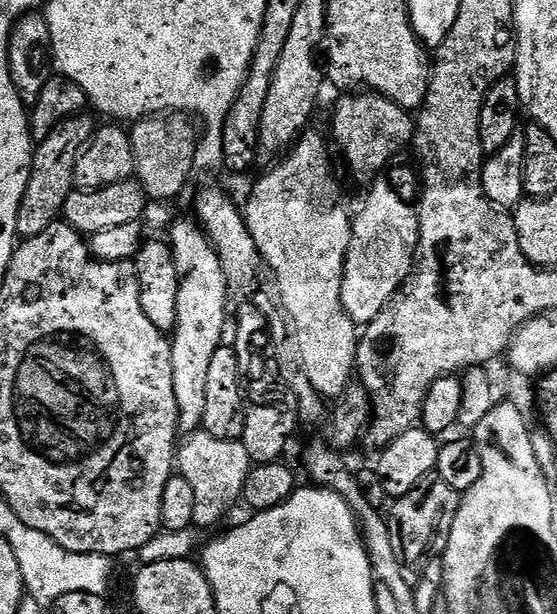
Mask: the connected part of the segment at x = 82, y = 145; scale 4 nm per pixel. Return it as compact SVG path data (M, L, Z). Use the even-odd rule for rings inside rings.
M88 113L75 115L72 119L62 121L62 125L55 127L35 148L32 156L32 172L26 185L26 193L22 197L22 205L18 209L16 233L21 240L36 237L42 229L50 229L52 223L57 222L64 214L66 197L77 186L76 163L80 154L92 141L94 126Z

